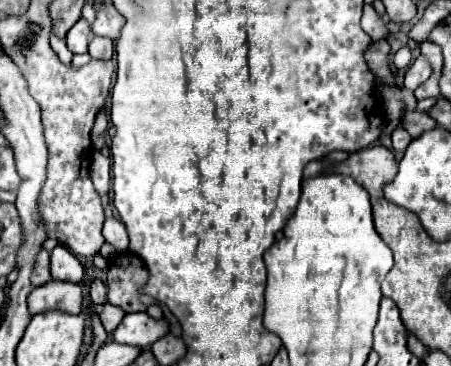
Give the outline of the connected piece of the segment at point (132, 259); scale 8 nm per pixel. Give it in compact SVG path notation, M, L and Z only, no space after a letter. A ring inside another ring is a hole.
M117 251L109 257L107 275L107 301L121 307L125 313L147 311L149 305L157 303L147 295L139 295L137 289L147 281L147 267L139 255L127 251Z

